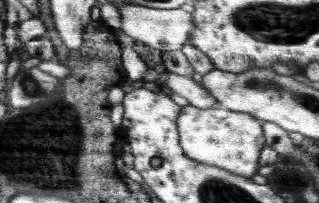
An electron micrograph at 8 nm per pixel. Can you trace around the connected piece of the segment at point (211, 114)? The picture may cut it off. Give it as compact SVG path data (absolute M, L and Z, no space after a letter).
M218 102L212 108L204 110L188 104L182 107L177 118L179 145L183 153L196 162L220 167L246 178L251 178L257 172L268 177L276 165L259 166L260 151L265 145L262 125L263 121L259 118L228 110Z

